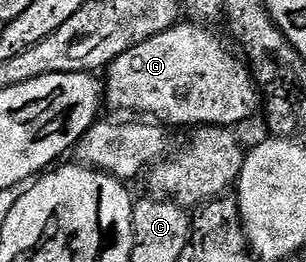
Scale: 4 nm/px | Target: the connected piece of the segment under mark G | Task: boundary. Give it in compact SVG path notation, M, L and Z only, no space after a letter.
M176 24L161 36L121 52L106 67L106 105L108 102L115 110L136 110L139 116L156 114L163 124L239 128L261 106L261 95L246 61L234 49L231 51L213 29L203 24L183 25Z

